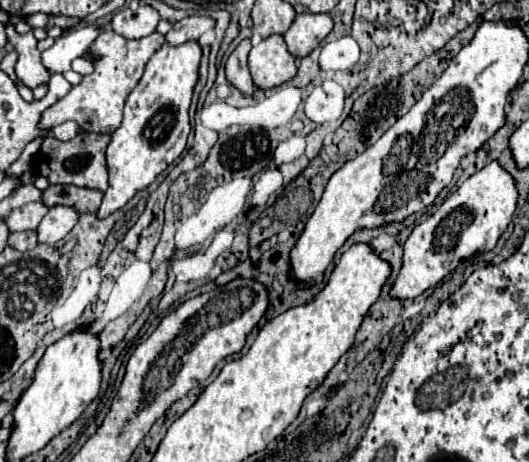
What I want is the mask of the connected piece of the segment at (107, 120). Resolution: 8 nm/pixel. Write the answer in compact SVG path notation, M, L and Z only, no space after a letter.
M110 29L100 33L100 37L96 37L96 41L92 43L92 49L86 51L96 57L96 61L92 63L94 73L84 75L78 85L74 85L60 101L56 101L56 105L48 107L42 113L38 121L40 129L52 129L64 121L76 121L84 131L90 133L114 133L122 123L122 109L126 97L138 85L148 59L162 45L164 37L160 33L152 33L142 39L124 39Z

